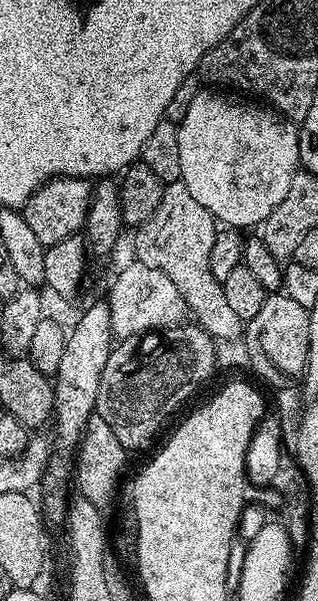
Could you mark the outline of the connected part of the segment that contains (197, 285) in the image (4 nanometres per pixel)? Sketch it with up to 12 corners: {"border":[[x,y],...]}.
{"border":[[165,184],[135,229],[135,259],[178,286],[213,340],[246,322],[210,270],[216,217]]}

